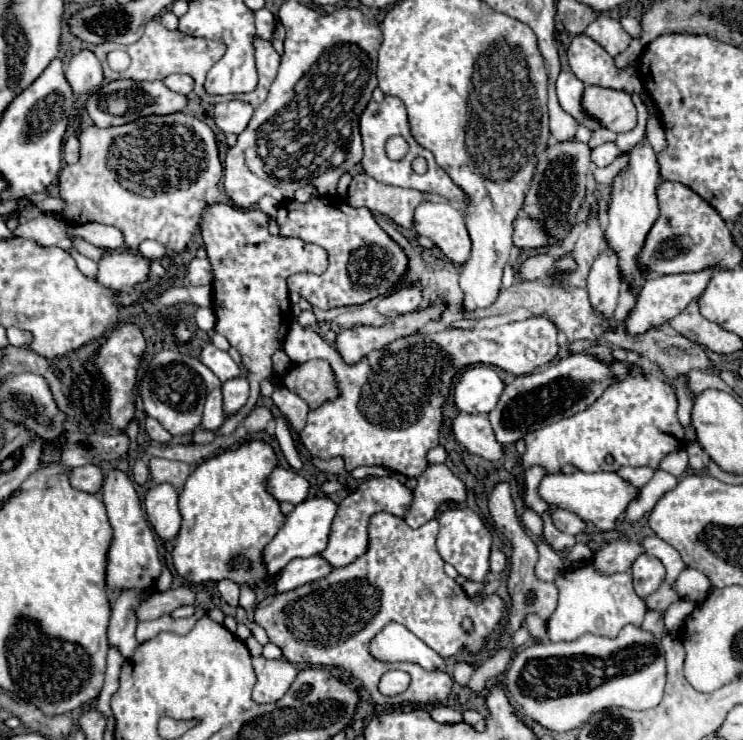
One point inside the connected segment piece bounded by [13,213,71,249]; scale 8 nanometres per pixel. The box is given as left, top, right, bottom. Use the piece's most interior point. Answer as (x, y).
(50, 230)

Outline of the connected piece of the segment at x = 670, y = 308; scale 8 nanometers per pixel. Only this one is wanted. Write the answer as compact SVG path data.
M707 267L703 271L697 273L683 273L683 275L661 275L655 279L647 279L647 283L643 285L643 289L637 295L637 305L635 309L629 313L627 317L627 331L631 335L639 335L645 333L651 327L659 327L663 323L667 323L669 319L673 319L677 313L681 313L693 299L699 299L699 295L705 291L711 275L713 275L713 267Z

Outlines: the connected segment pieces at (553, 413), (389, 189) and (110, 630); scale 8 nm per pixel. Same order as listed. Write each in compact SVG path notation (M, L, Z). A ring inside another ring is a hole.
M577 353L565 359L559 359L557 363L547 365L545 369L517 377L511 385L503 389L497 401L497 407L489 413L489 423L493 427L497 443L501 445L515 443L529 429L531 431L541 429L545 425L557 423L559 419L571 417L587 409L607 389L607 385L613 383L613 379L623 379L625 373L627 373L625 361L615 361L613 365L605 365L595 357Z
M367 173L353 177L347 195L347 203L351 207L367 207L369 211L387 215L403 229L413 227L413 211L423 199L421 191L385 185Z
M123 591L111 609L111 621L107 627L107 641L109 647L115 647L123 657L131 657L135 647L139 645L135 639L135 627L137 627L137 619L135 619L135 607L143 601L145 597L141 597L137 591Z

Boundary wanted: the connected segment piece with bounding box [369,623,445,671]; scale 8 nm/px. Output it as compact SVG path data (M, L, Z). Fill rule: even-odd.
M389 623L371 645L371 655L381 663L419 663L427 671L445 671L445 659L399 623Z

